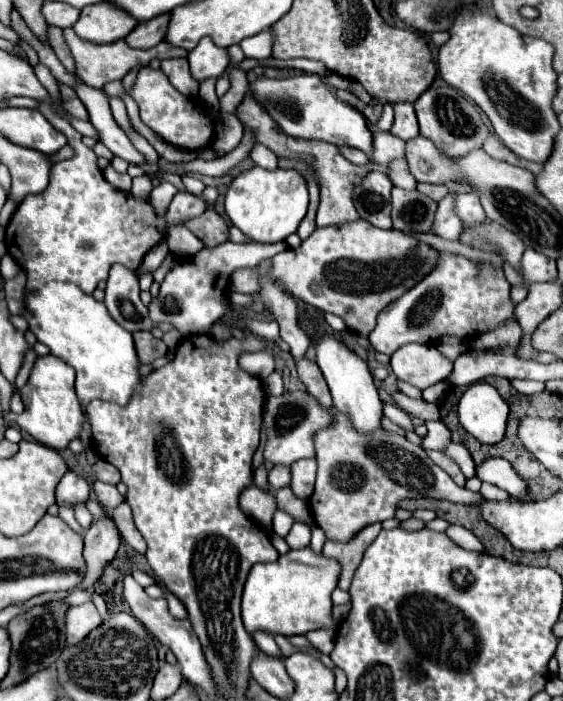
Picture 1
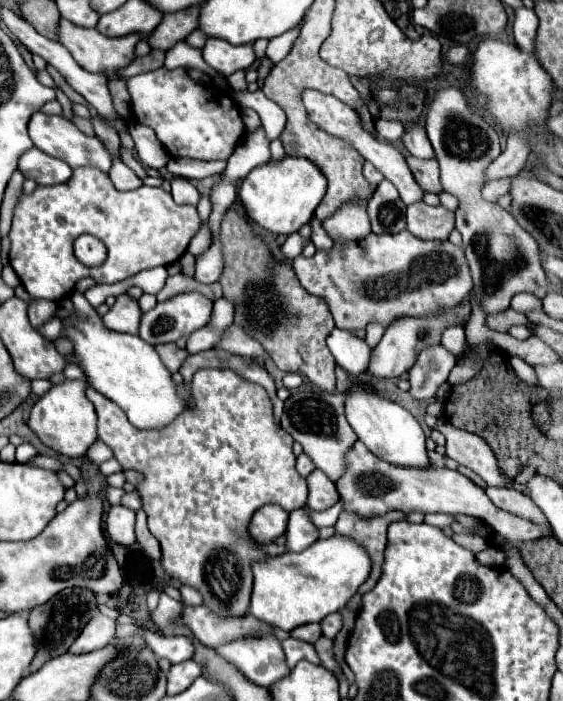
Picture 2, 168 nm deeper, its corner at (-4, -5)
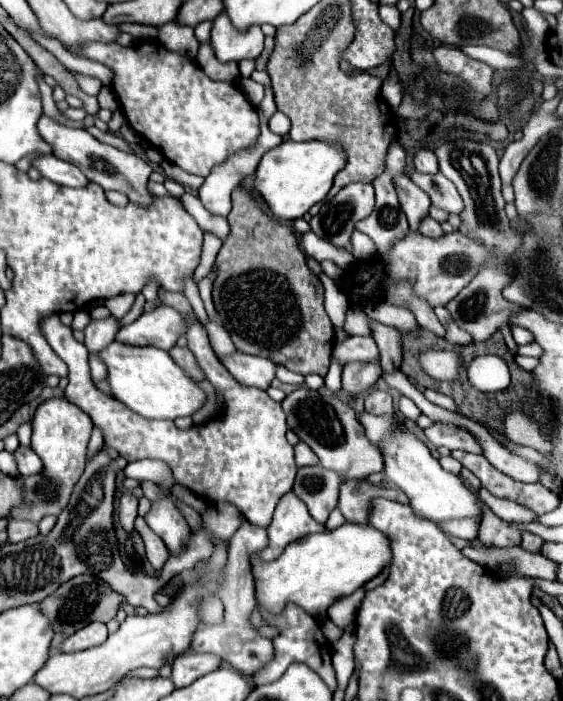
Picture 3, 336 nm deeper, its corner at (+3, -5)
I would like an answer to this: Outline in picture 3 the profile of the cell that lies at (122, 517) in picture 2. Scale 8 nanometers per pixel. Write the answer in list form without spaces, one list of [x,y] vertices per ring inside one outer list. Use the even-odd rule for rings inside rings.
[[[122,495],[120,497],[120,507],[118,507],[118,521],[126,533],[134,529],[134,519],[136,519],[136,509],[138,509],[138,499],[132,495]]]

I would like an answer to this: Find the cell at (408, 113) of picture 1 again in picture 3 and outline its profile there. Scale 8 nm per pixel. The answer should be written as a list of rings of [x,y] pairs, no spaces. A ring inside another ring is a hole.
[[[418,149],[414,153],[414,167],[422,173],[438,173],[436,155],[430,149]]]

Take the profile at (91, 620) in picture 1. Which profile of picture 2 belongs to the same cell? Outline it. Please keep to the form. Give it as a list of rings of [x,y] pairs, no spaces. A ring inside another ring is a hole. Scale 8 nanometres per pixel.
[[[97,615],[97,619],[91,619],[91,623],[87,623],[87,627],[81,631],[81,635],[75,639],[69,651],[89,653],[109,645],[113,639],[115,639],[115,621],[105,615]]]

